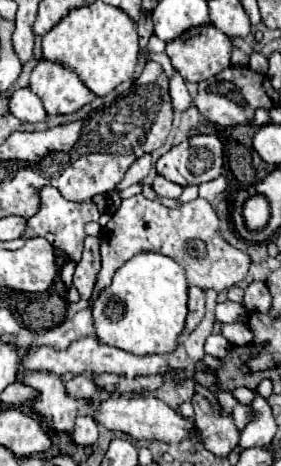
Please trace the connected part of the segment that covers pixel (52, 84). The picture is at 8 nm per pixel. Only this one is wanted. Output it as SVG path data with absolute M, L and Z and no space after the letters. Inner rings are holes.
M40 60L34 66L30 90L42 100L48 114L70 114L94 100L76 72L50 60Z

